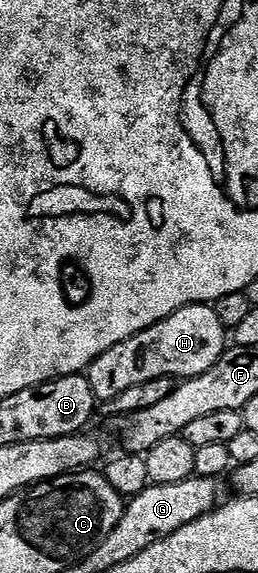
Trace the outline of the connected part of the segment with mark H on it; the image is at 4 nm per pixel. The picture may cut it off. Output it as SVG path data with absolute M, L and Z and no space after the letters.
M209 303L184 305L150 329L139 331L139 335L99 355L99 359L89 365L87 376L98 402L110 401L115 399L115 395L120 395L139 383L148 383L150 379L188 379L203 375L203 371L215 367L226 348L227 330L219 319L216 308Z

